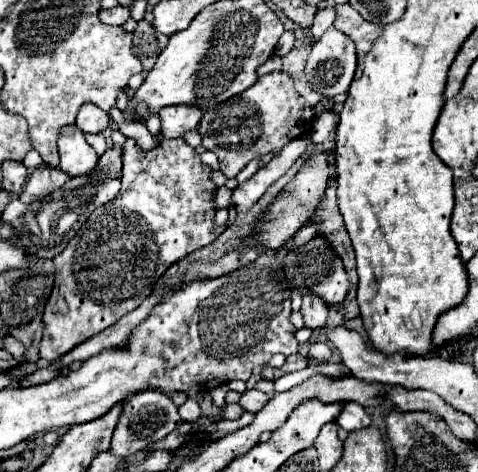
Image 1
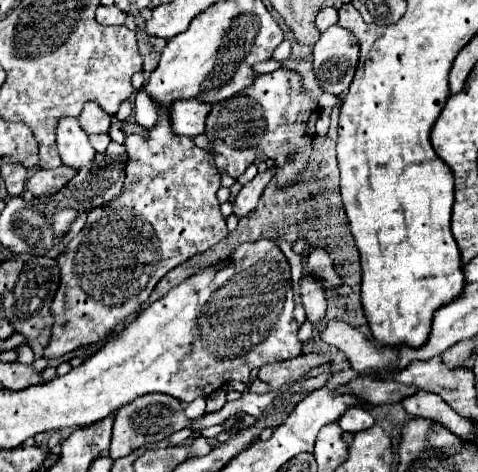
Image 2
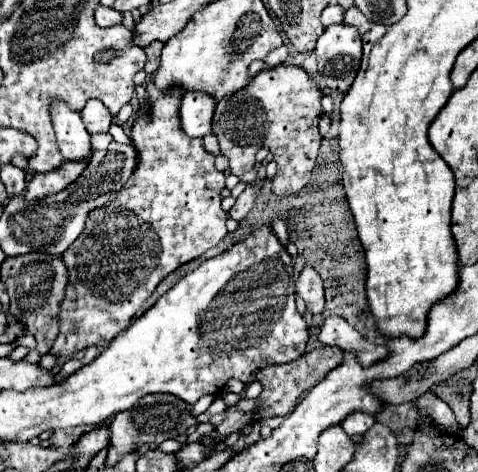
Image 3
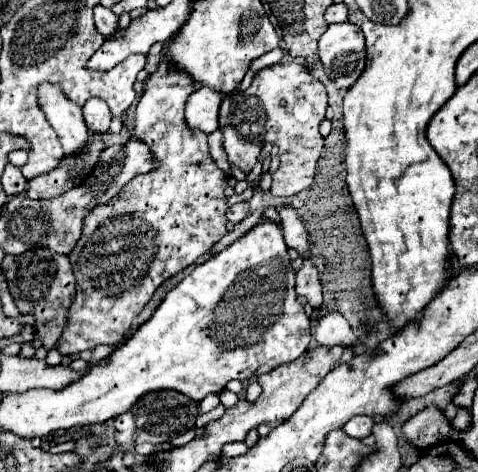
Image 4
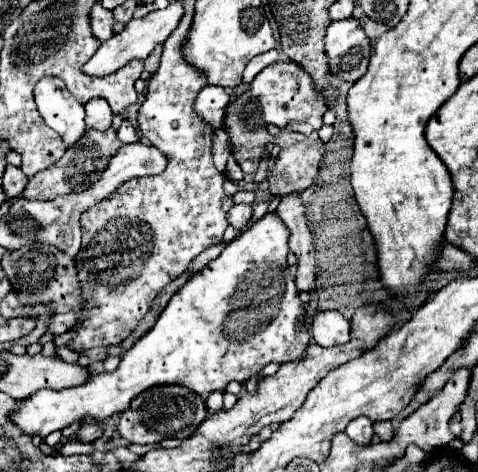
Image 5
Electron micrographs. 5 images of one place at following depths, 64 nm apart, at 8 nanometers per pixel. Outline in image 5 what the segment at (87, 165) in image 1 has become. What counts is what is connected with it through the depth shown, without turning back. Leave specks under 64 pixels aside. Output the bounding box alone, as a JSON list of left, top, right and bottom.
[34,76,84,146]

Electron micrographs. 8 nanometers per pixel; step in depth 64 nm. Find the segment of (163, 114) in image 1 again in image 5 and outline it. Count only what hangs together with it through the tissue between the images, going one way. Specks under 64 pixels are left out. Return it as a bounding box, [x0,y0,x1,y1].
[196,86,230,128]

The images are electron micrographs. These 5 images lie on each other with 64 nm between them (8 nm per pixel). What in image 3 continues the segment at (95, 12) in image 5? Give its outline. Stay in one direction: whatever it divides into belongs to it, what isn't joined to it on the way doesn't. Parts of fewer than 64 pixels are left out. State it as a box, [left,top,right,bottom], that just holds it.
[94,6,122,28]

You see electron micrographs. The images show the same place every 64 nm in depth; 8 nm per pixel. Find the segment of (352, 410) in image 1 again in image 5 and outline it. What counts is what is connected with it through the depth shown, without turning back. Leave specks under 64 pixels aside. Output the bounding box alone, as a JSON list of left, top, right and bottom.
[346,416,372,446]

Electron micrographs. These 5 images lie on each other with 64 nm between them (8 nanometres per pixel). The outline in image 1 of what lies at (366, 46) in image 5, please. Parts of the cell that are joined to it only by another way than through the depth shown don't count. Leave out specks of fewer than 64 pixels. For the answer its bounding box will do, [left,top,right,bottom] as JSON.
[306,28,356,96]

